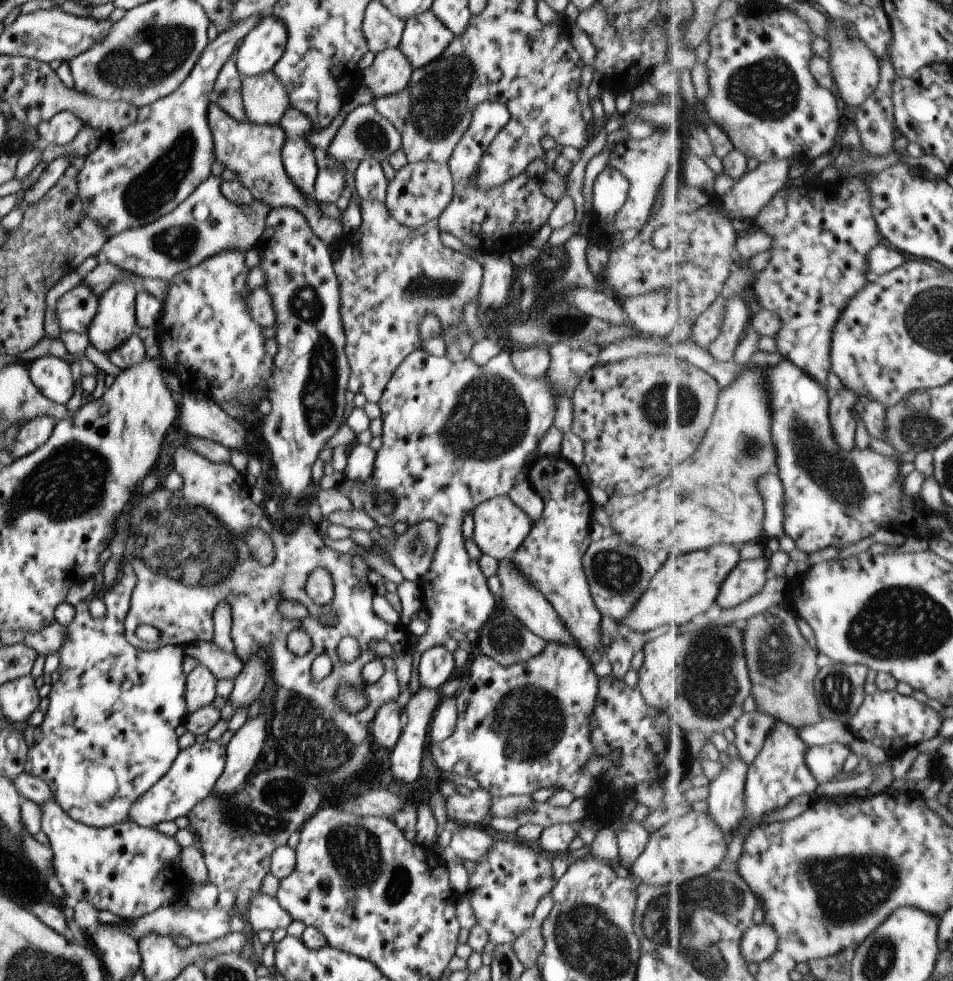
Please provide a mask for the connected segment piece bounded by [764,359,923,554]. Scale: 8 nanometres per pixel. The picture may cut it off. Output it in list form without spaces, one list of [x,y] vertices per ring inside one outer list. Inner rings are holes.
[[[789,359],[778,365],[765,367],[764,381],[768,387],[769,402],[772,402],[770,405],[773,413],[772,439],[777,451],[776,471],[785,489],[784,531],[795,542],[795,548],[811,554],[831,546],[842,549],[844,546],[857,544],[875,534],[881,527],[891,528],[889,524],[899,512],[923,502],[920,496],[906,495],[904,478],[901,477],[899,468],[899,464],[903,464],[906,458],[883,456],[869,447],[863,450],[856,447],[851,450],[841,448],[830,418],[833,395],[830,396],[830,390],[825,383],[820,383]]]

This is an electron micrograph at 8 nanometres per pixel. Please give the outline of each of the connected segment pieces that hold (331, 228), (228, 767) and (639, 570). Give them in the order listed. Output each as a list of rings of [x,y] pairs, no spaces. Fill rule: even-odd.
[[[215,102],[207,105],[206,119],[212,138],[214,160],[219,162],[223,168],[234,172],[236,179],[249,190],[253,199],[263,201],[270,211],[277,207],[297,209],[304,214],[313,234],[320,238],[328,248],[340,240],[340,236],[343,234],[340,222],[322,215],[317,202],[311,196],[304,197],[286,175],[282,167],[280,152],[287,136],[278,122],[267,124],[238,122],[220,109]]]
[[[259,713],[256,718],[246,720],[230,738],[225,749],[222,773],[213,785],[218,795],[234,793],[256,769],[258,756],[263,746],[265,720]]]
[[[605,532],[600,540],[590,542],[581,562],[589,594],[599,614],[621,622],[647,588],[651,577],[661,566],[661,560],[661,556],[628,545],[610,532]]]

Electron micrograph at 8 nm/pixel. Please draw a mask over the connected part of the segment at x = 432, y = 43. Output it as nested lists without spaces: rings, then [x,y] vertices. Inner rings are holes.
[[[427,9],[404,20],[397,48],[412,68],[418,69],[434,61],[453,37],[453,33]]]

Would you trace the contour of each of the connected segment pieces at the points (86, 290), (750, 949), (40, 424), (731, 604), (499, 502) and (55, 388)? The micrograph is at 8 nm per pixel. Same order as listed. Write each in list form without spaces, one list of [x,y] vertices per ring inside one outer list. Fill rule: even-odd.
[[[81,279],[77,286],[64,292],[56,302],[56,317],[60,330],[86,334],[95,316],[98,296]]]
[[[767,922],[753,925],[742,938],[742,955],[749,962],[761,965],[771,958],[778,949],[779,935]]]
[[[35,417],[18,427],[17,435],[8,452],[13,460],[39,448],[51,434],[56,420],[51,417]]]
[[[767,558],[742,560],[724,582],[716,600],[721,609],[732,609],[759,594],[766,585]]]
[[[499,495],[472,510],[473,533],[472,541],[480,550],[481,555],[492,556],[497,562],[511,556],[512,552],[523,542],[531,528],[532,521],[523,510],[517,507],[507,495]]]
[[[46,355],[32,360],[26,369],[37,390],[51,402],[64,405],[73,394],[73,369],[63,359]]]

